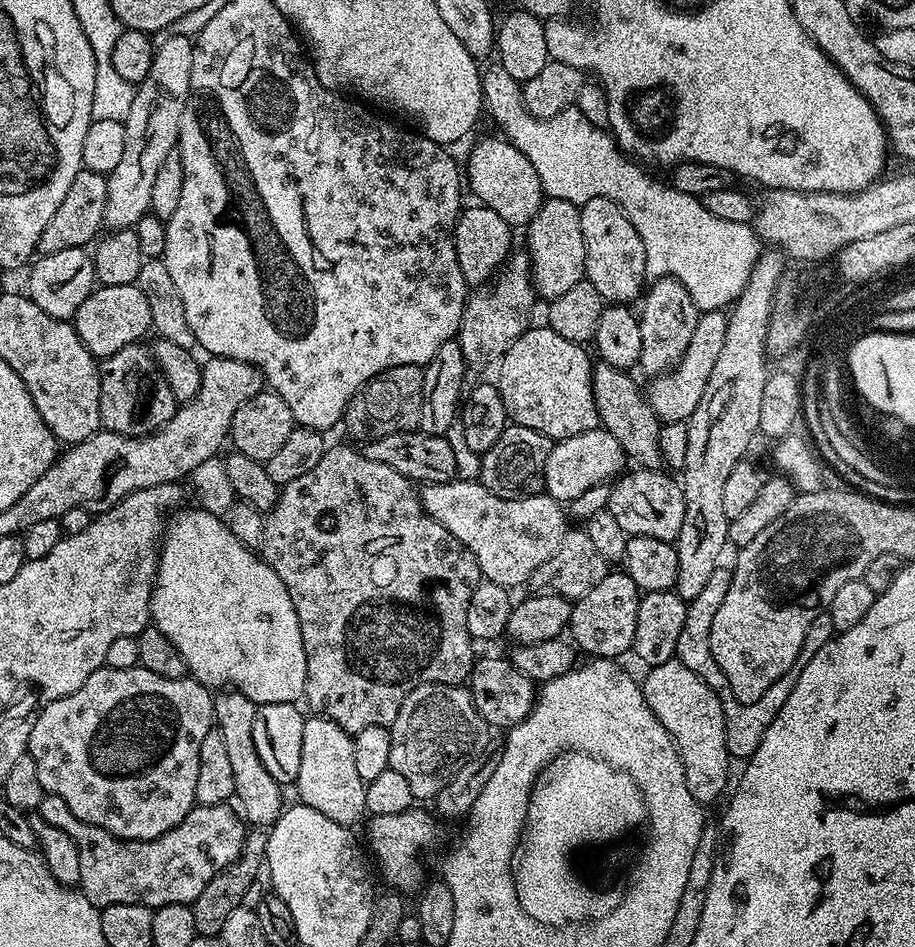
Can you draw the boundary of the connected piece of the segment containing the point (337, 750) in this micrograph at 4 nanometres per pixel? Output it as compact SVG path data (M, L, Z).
M312 714L304 721L302 732L302 766L298 766L298 778L294 785L299 803L334 818L334 822L345 826L365 815L366 782L358 775L354 763L354 742L352 736L342 730L333 720L325 716Z

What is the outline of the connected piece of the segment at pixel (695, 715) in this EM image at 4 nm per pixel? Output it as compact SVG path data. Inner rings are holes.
M675 658L645 671L642 687L650 710L662 722L676 744L676 752L686 774L686 786L701 806L709 806L725 795L730 757L726 750L726 726L720 699L681 660Z

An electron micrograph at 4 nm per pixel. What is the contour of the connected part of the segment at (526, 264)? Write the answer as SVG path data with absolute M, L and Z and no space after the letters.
M513 251L494 279L479 285L464 304L458 339L465 361L469 365L499 361L504 351L529 327L528 315L532 312L532 303L537 303L537 300L534 265L529 253Z

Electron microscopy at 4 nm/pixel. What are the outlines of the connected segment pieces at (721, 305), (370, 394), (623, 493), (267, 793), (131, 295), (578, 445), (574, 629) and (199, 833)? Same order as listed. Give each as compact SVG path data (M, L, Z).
M492 62L489 68L483 69L480 77L480 88L484 92L484 108L492 115L494 123L500 127L499 135L510 141L526 158L530 158L530 166L534 166L538 178L542 182L545 197L553 196L579 205L586 194L605 196L623 210L626 218L638 230L638 238L642 238L644 251L644 275L648 278L672 276L686 286L692 301L701 313L718 312L735 304L736 299L746 290L746 282L756 265L756 259L762 251L752 224L742 222L722 222L710 210L706 210L703 199L682 194L671 183L659 184L631 155L620 151L615 140L605 129L599 128L573 106L562 110L562 114L554 114L554 118L538 118L526 110L522 99L521 85L498 63Z
M418 364L394 366L358 389L344 411L342 428L359 442L386 438L390 434L419 429L422 414L424 369Z
M625 471L611 485L612 493L608 499L607 512L614 514L618 526L628 537L645 536L675 542L682 530L682 518L686 518L684 490L667 476L667 471Z
M229 687L227 690L215 693L212 701L212 715L215 731L222 734L222 743L225 744L228 757L230 757L230 767L234 774L235 799L240 800L238 808L243 819L252 826L271 826L275 824L276 819L286 807L285 789L276 781L274 774L270 774L270 770L262 766L262 758L258 758L258 750L254 746L254 718L257 707L255 702L246 698L246 694Z
M137 284L93 288L86 302L78 306L74 317L78 338L82 338L86 350L90 350L90 354L97 358L118 354L118 350L143 341L143 336L149 335L151 326L150 306L146 302L146 294L142 294Z
M597 426L594 430L572 435L553 443L544 471L545 493L560 503L570 504L591 486L609 483L623 473L626 468L624 462L626 455L622 446L607 429Z
M609 571L608 576L602 578L602 582L594 586L594 590L590 590L590 594L586 594L572 605L570 633L572 632L573 637L571 636L571 639L581 653L589 652L589 657L592 658L620 658L616 656L622 655L624 651L627 653L634 642L634 626L638 626L638 602L641 591L628 576L627 571L619 571Z
M46 794L38 814L74 838L82 866L79 891L99 909L115 904L141 904L153 910L175 904L190 906L214 874L239 858L246 835L245 821L228 804L196 804L178 826L153 840L121 840L102 826L79 820L57 796Z

